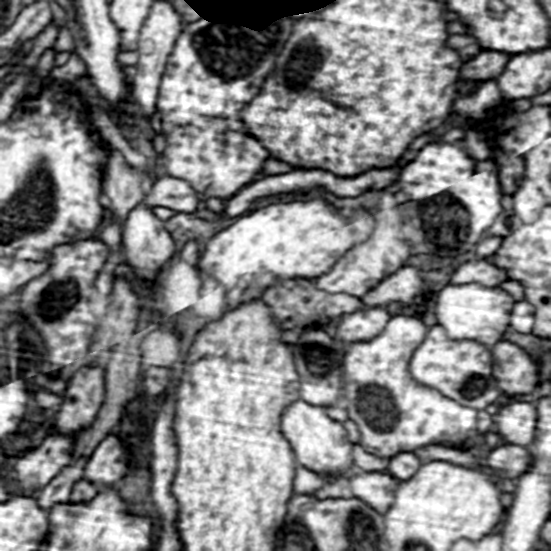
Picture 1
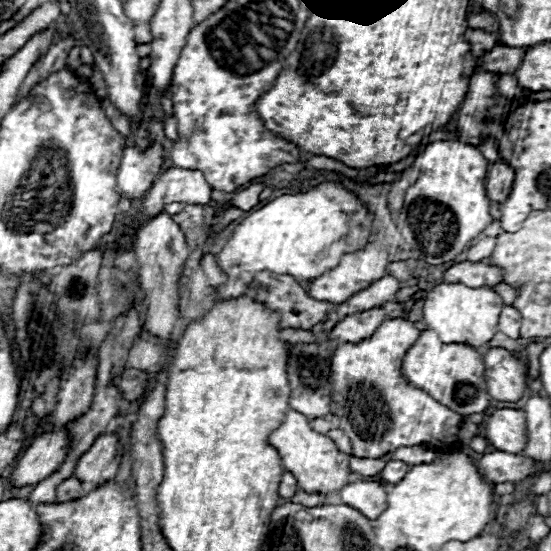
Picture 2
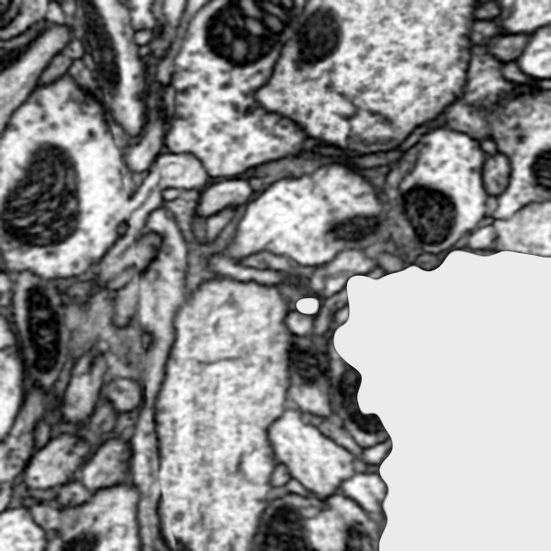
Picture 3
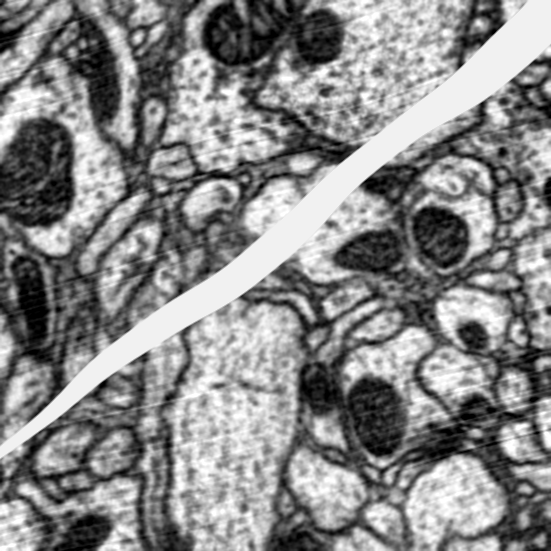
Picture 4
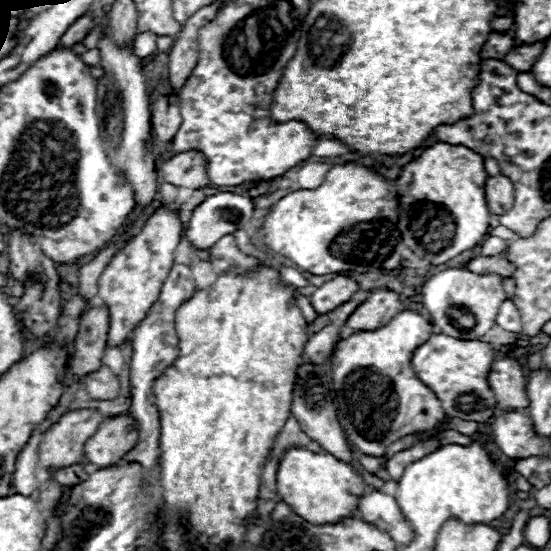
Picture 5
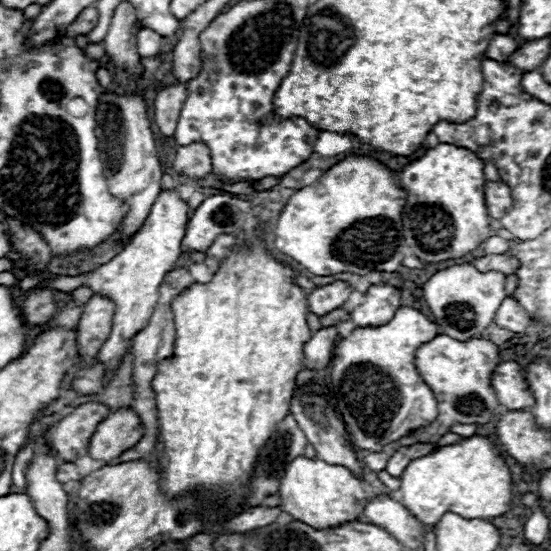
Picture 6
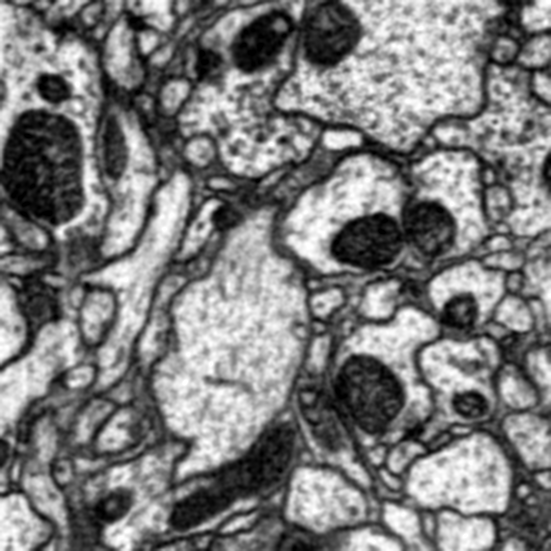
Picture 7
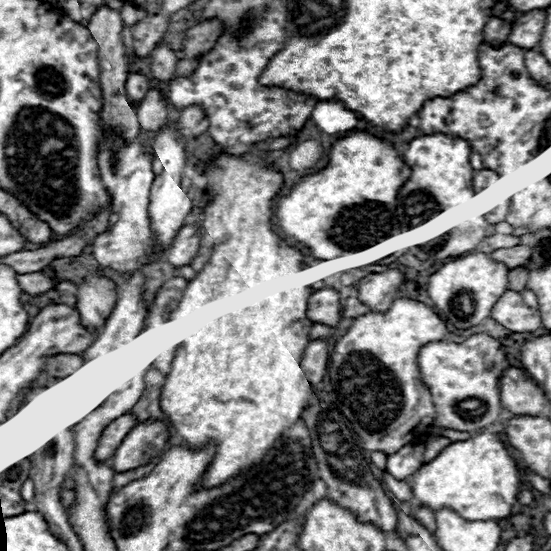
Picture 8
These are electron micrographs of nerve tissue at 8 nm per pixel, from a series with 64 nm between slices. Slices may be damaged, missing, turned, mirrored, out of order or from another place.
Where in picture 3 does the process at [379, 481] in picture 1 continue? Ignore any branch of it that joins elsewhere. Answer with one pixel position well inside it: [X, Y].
[371, 492]

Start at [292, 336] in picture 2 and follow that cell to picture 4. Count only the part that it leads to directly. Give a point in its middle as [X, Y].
[315, 339]

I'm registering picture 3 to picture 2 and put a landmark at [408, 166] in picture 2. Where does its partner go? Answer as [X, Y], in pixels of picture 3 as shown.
[405, 154]

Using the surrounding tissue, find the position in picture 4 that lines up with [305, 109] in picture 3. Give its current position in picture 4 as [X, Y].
[300, 111]

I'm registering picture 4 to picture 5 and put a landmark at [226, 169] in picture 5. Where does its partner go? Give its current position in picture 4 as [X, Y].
[214, 154]

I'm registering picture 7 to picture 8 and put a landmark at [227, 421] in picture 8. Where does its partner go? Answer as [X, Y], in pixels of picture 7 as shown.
[217, 404]

